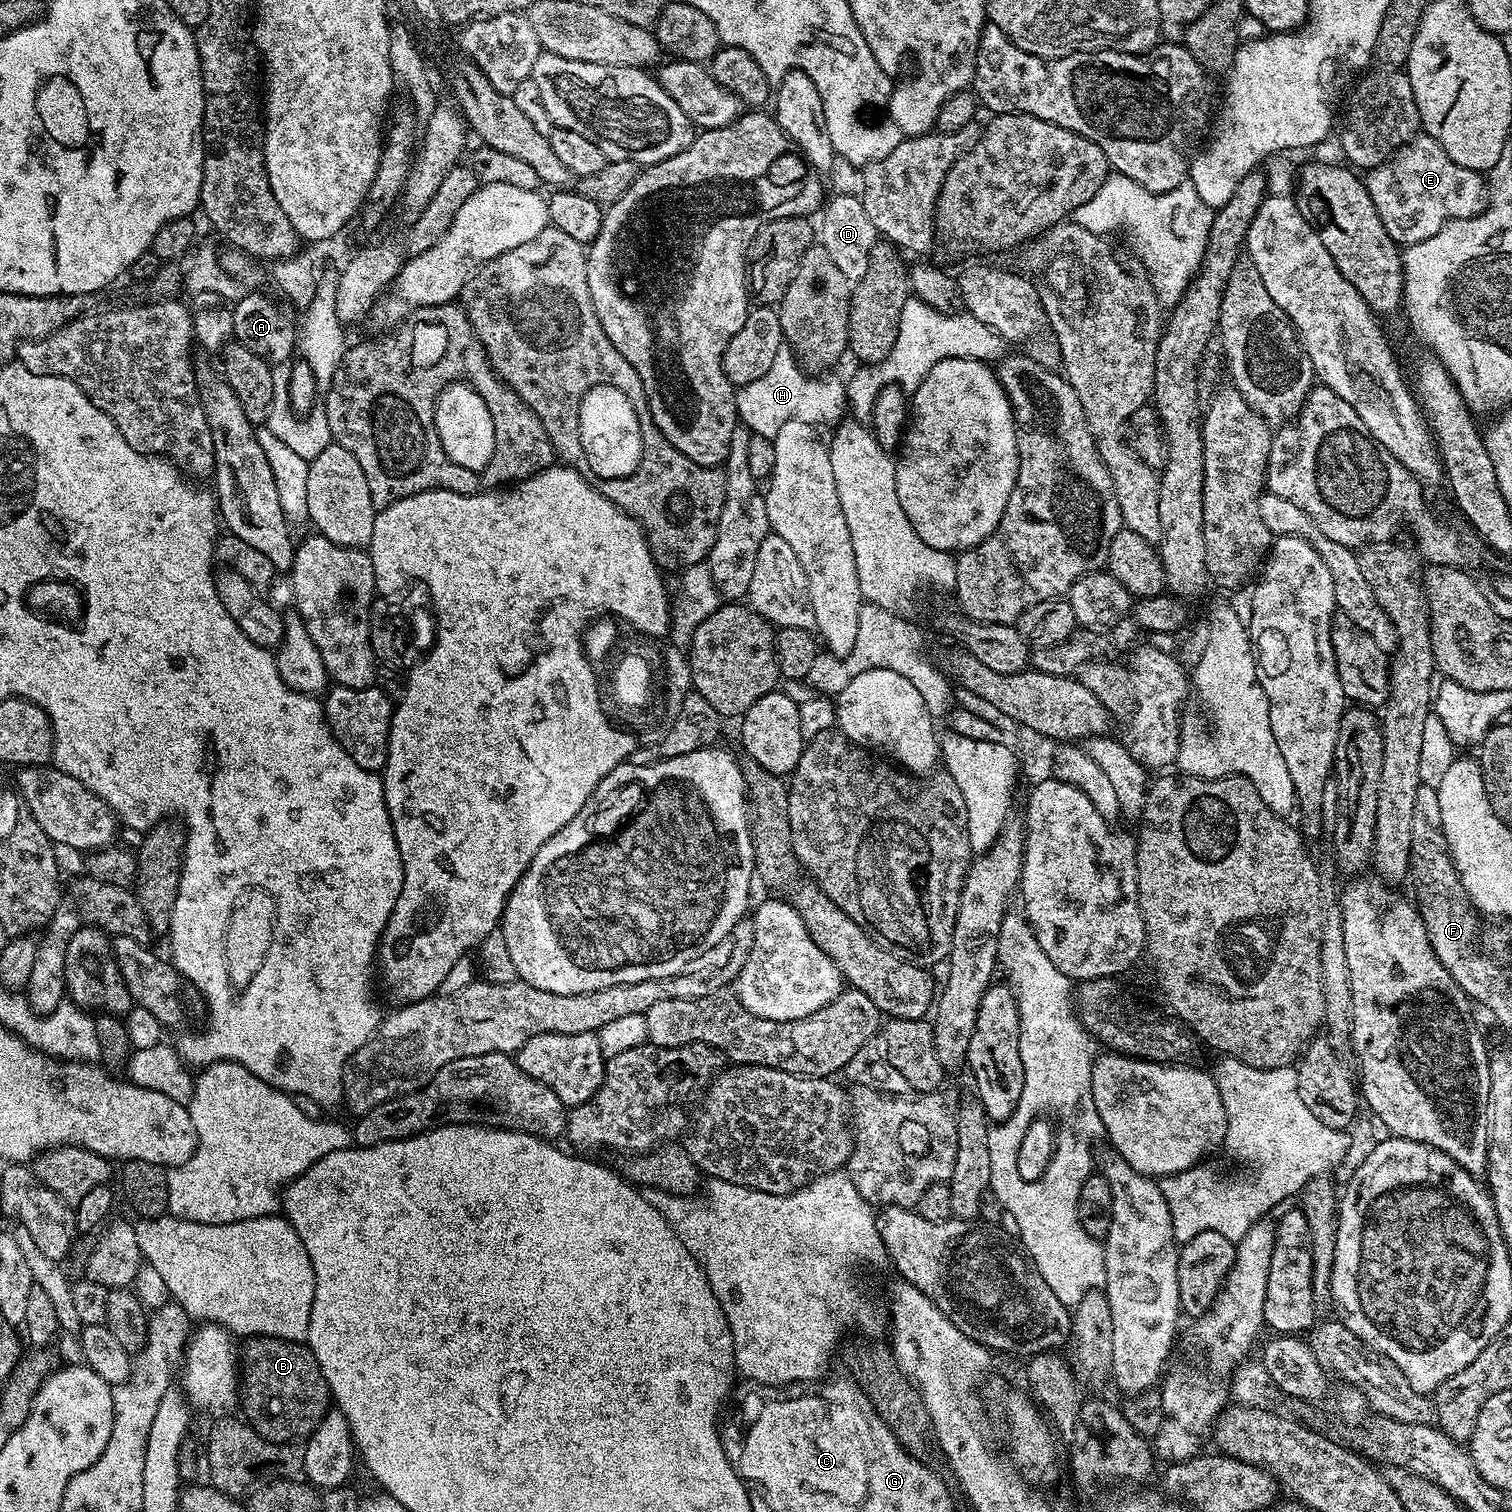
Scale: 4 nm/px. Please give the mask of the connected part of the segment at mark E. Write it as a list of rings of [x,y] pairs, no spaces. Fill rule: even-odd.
[[[1418,134],[1413,140],[1395,152],[1390,159],[1377,168],[1367,169],[1363,177],[1368,187],[1370,198],[1374,198],[1374,210],[1378,210],[1378,218],[1382,218],[1382,226],[1386,226],[1386,234],[1398,246],[1417,244],[1442,230],[1452,220],[1474,218],[1486,207],[1486,180],[1481,173],[1470,170],[1466,166],[1458,166],[1442,150],[1442,146],[1427,134]]]

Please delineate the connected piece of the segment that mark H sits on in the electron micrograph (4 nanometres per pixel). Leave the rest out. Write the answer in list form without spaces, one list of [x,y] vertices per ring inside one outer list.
[[[782,342],[774,356],[773,365],[766,374],[737,389],[737,419],[753,435],[771,440],[780,430],[780,426],[790,420],[821,427],[834,426],[845,417],[848,410],[847,385],[842,378],[840,380],[834,376],[827,376],[809,376],[801,368],[792,348]]]

